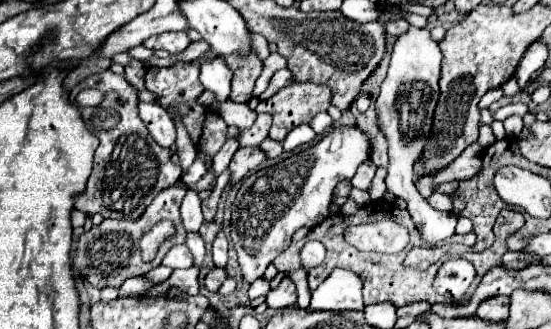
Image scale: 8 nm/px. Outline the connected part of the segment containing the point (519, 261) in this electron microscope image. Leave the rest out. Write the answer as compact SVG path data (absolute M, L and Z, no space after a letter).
M506 251L502 255L502 267L504 269L524 269L526 265L530 265L530 261L516 251Z

